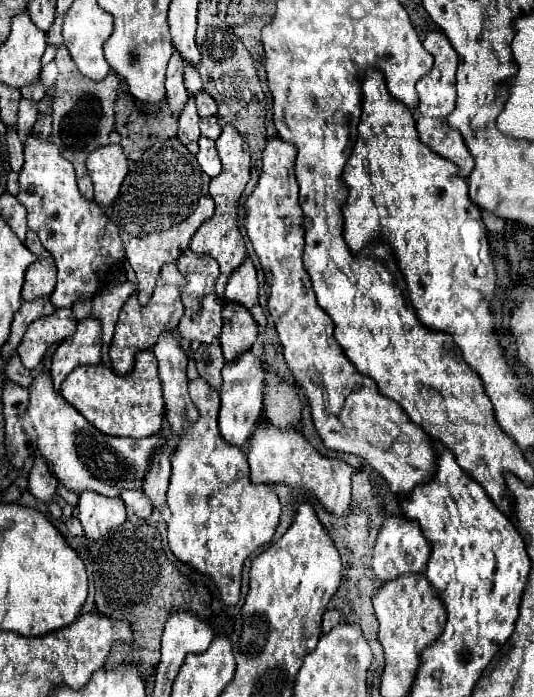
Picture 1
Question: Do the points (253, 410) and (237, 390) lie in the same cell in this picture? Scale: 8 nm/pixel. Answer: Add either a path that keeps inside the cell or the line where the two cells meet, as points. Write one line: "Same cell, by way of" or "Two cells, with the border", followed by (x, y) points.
Same cell, by way of (244, 400)

